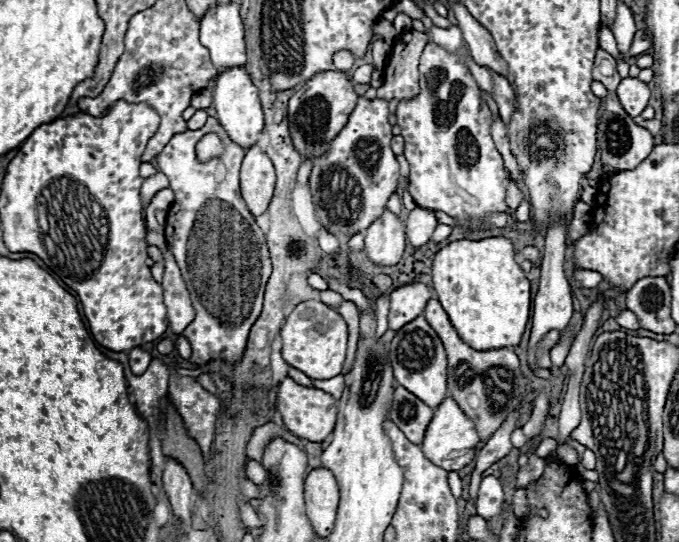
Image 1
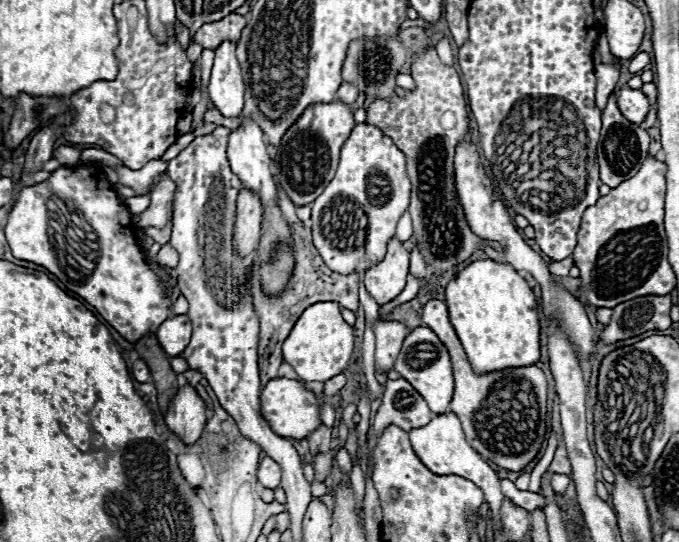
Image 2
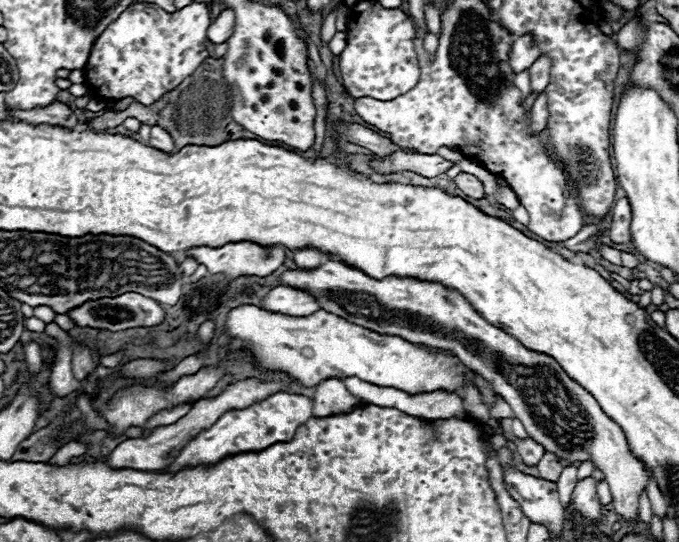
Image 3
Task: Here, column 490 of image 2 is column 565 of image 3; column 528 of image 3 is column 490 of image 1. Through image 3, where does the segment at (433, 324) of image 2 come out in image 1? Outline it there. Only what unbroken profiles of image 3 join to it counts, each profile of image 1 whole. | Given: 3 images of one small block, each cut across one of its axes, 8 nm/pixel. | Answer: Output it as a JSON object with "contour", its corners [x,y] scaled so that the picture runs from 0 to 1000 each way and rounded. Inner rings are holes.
{"contour":[[[633,554],[624,572],[624,587],[639,605],[639,613],[654,631],[657,653],[660,653],[660,720],[663,731],[672,738],[672,745],[680,753],[680,760],[701,782],[704,804],[710,815],[716,815],[748,771],[751,760],[766,753],[766,716],[769,716],[769,738],[781,723],[778,697],[766,683],[766,664],[751,642],[739,646],[698,646],[689,635],[677,627],[672,609],[666,605],[660,579],[648,565],[645,554]]]}

